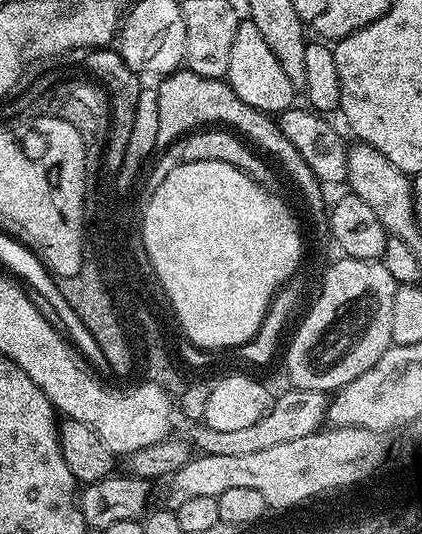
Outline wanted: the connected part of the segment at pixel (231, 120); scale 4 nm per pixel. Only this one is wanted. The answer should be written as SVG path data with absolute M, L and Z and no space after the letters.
M177 70L159 81L156 93L158 94L157 143L159 145L179 141L189 132L203 129L205 126L223 126L239 134L245 141L251 142L273 161L276 159L284 167L285 174L296 183L305 206L316 216L325 215L325 189L314 174L314 170L306 166L306 158L302 158L302 154L294 150L294 146L286 139L286 134L282 134L279 123L269 113L258 110L254 106L246 106L246 102L242 102L242 98L238 98L238 94L234 94L234 90L228 85L227 79L215 80L187 70Z

